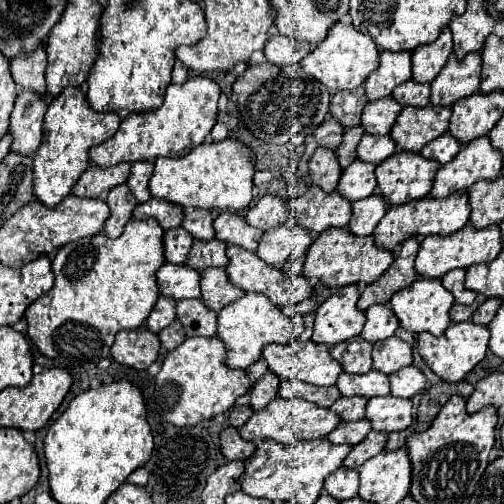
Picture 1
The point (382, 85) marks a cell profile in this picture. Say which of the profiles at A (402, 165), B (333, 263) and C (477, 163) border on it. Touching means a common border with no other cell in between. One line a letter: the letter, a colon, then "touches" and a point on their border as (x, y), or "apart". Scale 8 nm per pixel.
A: apart
B: apart
C: apart

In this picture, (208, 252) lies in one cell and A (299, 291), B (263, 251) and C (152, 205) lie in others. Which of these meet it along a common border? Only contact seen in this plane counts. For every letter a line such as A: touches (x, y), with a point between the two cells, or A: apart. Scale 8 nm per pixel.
A: touches (227, 256)
B: apart
C: apart

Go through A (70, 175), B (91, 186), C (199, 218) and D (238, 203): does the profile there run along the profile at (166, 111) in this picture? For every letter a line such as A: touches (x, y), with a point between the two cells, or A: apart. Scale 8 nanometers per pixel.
A: touches (102, 141)
B: touches (110, 165)
C: apart
D: touches (182, 155)

